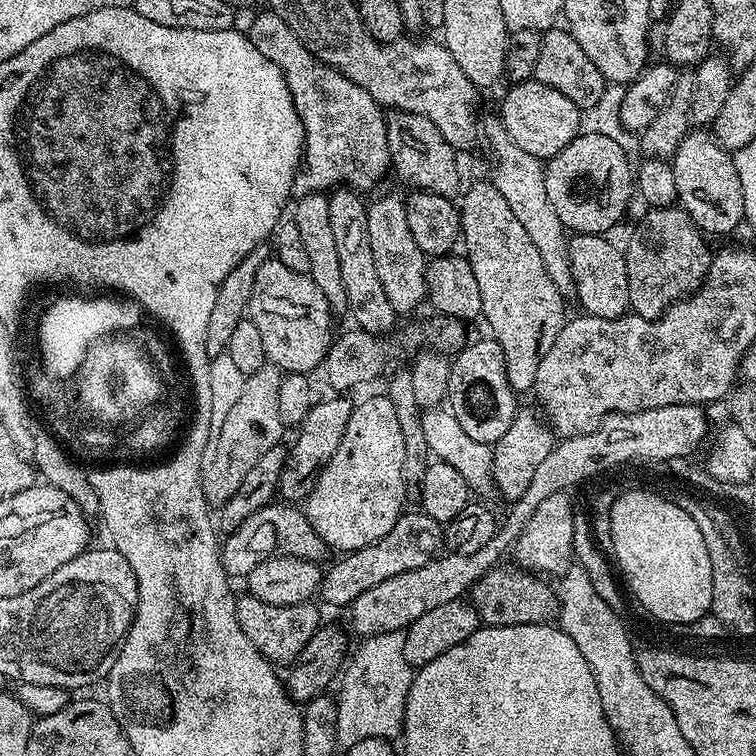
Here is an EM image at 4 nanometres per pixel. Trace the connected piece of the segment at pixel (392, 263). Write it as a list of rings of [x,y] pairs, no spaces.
[[[380,196],[368,204],[368,225],[370,226],[370,250],[374,254],[375,269],[379,281],[385,287],[386,295],[397,314],[412,312],[421,303],[425,303],[428,287],[424,270],[426,257],[418,250],[414,234],[410,234],[410,225],[406,222],[406,206],[401,197]]]

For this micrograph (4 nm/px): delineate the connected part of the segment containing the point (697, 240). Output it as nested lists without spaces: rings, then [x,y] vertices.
[[[649,207],[645,212],[622,251],[630,282],[628,307],[635,315],[656,320],[671,304],[692,295],[704,285],[714,252],[713,249],[708,249],[709,241],[705,233],[697,228],[683,208]]]

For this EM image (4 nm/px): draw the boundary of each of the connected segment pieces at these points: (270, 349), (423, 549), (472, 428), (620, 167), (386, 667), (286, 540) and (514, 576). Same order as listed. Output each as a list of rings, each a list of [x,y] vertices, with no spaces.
[[[269,258],[265,264],[258,266],[258,274],[254,278],[254,294],[248,303],[248,316],[258,326],[262,346],[266,350],[265,361],[269,364],[277,364],[281,372],[303,372],[312,374],[319,369],[324,362],[324,355],[332,346],[334,331],[332,332],[332,319],[334,313],[326,302],[326,294],[314,286],[311,276],[303,272],[295,272],[282,266],[282,262],[275,258]]]
[[[408,510],[401,514],[390,534],[378,538],[376,544],[347,553],[329,572],[327,569],[320,578],[319,599],[343,609],[350,606],[358,594],[366,594],[370,586],[378,586],[378,582],[386,582],[386,578],[395,578],[397,574],[406,574],[406,570],[418,570],[418,566],[426,566],[441,555],[446,544],[445,525],[439,524],[422,510],[415,511]]]
[[[491,338],[465,343],[455,353],[449,370],[449,388],[447,403],[462,425],[462,430],[483,444],[493,445],[506,430],[510,430],[510,422],[514,422],[518,411],[517,393],[513,392],[506,378],[506,362],[502,354],[502,346]]]
[[[581,132],[558,155],[547,161],[546,195],[562,218],[565,229],[573,233],[611,233],[611,228],[624,216],[628,203],[634,200],[634,164],[628,161],[624,148],[615,135]]]
[[[388,631],[386,634],[365,637],[360,646],[351,653],[340,678],[342,692],[336,696],[338,708],[338,746],[347,750],[367,738],[382,737],[394,740],[401,735],[404,724],[406,694],[409,693],[410,682],[414,670],[406,662],[405,636],[403,631]]]
[[[273,502],[260,508],[242,526],[238,526],[232,532],[223,537],[220,550],[220,561],[224,563],[224,571],[229,577],[246,578],[254,566],[266,562],[275,556],[293,556],[303,560],[323,561],[323,556],[330,552],[328,544],[318,538],[314,526],[310,526],[307,515],[300,512],[299,507],[288,502]]]
[[[497,566],[490,569],[483,578],[472,587],[470,603],[480,615],[485,625],[501,628],[502,626],[530,626],[555,621],[558,616],[557,591],[547,584],[547,579],[536,574],[529,574],[515,567]]]

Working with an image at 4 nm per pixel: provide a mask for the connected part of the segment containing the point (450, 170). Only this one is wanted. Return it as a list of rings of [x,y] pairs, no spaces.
[[[389,111],[386,116],[386,140],[392,155],[391,171],[412,190],[429,192],[449,198],[460,188],[460,168],[456,165],[457,149],[442,138],[442,130],[422,114]]]

